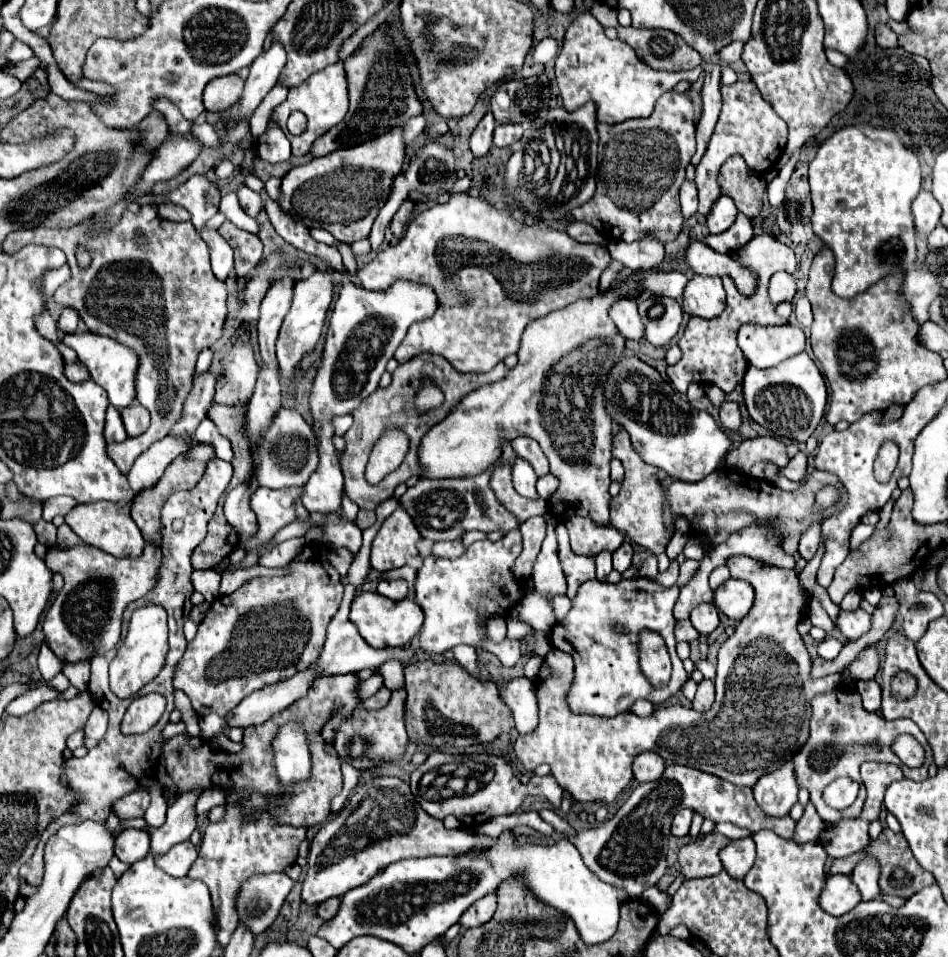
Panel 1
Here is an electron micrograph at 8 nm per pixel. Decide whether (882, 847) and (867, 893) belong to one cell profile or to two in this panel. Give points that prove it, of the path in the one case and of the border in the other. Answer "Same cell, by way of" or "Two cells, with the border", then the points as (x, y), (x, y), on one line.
Two cells, with the border (850, 876), (861, 858), (865, 858), (865, 856), (877, 858), (880, 864), (878, 883), (882, 893)

